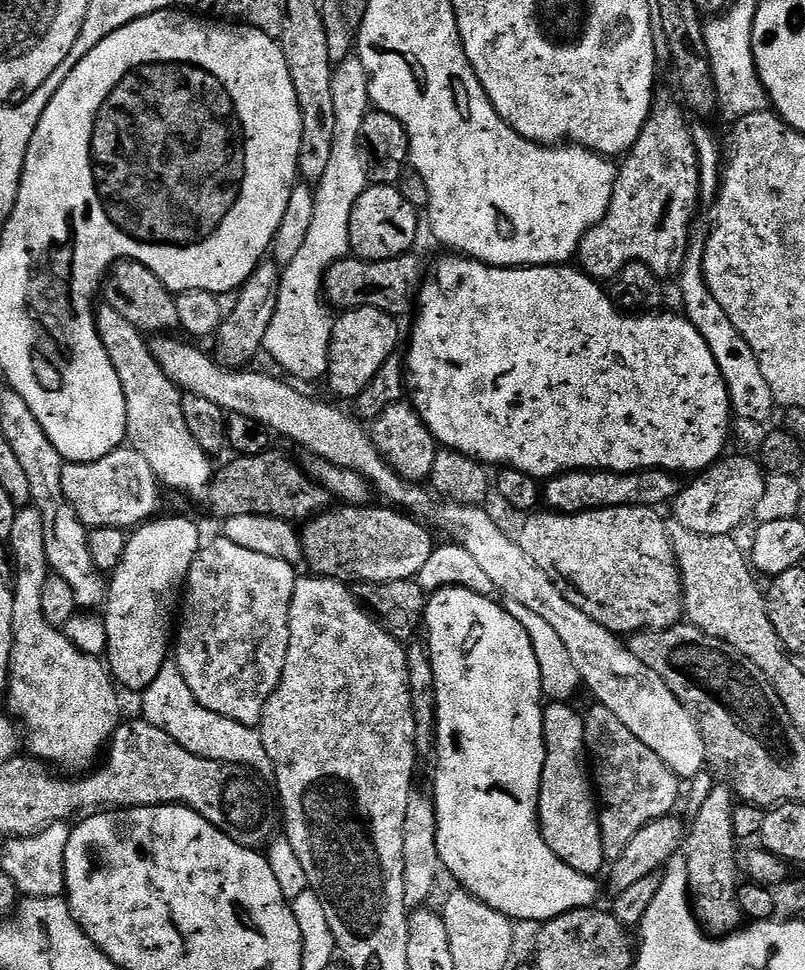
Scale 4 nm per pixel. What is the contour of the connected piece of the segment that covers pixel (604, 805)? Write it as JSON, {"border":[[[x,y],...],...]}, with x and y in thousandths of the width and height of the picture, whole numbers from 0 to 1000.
{"border":[[[759,763],[750,767],[734,767],[728,772],[733,785],[733,800],[743,818],[743,840],[748,876],[757,888],[763,888],[778,876],[778,872],[793,860],[793,856],[824,841],[831,840],[845,821],[846,805],[830,793],[827,786],[801,769],[799,765],[780,767],[766,764],[768,771]]]}

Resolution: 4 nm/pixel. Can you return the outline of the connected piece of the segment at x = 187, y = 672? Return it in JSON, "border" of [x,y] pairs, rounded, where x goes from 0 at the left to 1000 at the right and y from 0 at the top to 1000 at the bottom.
{"border":[[[277,551],[250,560],[226,599],[226,622],[216,647],[216,684],[231,707],[236,707],[236,715],[256,732],[301,744],[301,748],[322,747],[328,725],[345,707],[348,690],[353,688],[353,672],[358,668],[358,618],[370,597],[369,591],[363,590],[366,590],[364,582],[345,575],[330,575],[330,571],[316,571],[316,567],[294,563]]]}

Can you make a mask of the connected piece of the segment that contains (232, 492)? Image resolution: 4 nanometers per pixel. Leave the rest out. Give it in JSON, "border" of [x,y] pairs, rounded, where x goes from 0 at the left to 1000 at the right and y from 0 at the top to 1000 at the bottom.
{"border":[[[329,464],[318,469],[294,469],[289,478],[281,479],[275,487],[272,484],[265,490],[256,512],[258,511],[265,526],[273,534],[320,530],[370,538],[409,523],[410,508],[400,499],[388,495],[371,477],[366,478],[365,475],[357,474],[350,467],[338,465]]]}

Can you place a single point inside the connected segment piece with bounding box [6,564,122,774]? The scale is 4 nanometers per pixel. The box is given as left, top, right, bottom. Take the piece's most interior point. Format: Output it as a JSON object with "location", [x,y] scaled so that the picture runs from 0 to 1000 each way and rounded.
{"location":[84,725]}

